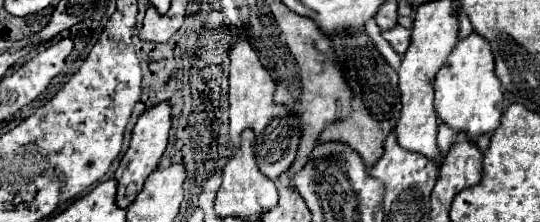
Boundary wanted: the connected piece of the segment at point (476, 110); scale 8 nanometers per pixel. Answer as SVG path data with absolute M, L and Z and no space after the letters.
M470 34L466 40L460 40L448 56L446 64L440 68L434 80L434 108L442 124L456 132L466 132L470 140L494 132L500 124L504 112L504 94L500 90L500 80L494 74L494 56L486 40L478 34Z

